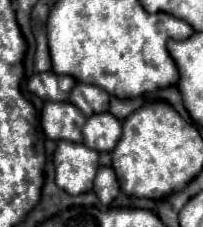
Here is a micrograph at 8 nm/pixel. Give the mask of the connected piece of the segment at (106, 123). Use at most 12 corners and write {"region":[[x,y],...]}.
{"region":[[112,113],[88,117],[84,145],[112,151],[122,123]]}

